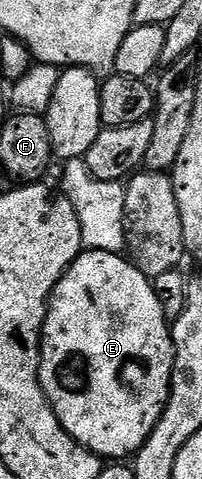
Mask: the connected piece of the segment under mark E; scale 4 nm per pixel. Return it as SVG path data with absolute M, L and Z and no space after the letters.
M82 250L77 260L66 269L65 275L55 285L49 296L49 309L45 312L45 323L41 326L41 388L47 401L53 407L55 417L71 433L79 445L105 461L125 461L136 456L138 449L151 437L159 417L169 400L171 377L173 376L173 333L170 320L165 317L161 298L155 293L151 280L141 272L124 254L116 251Z

